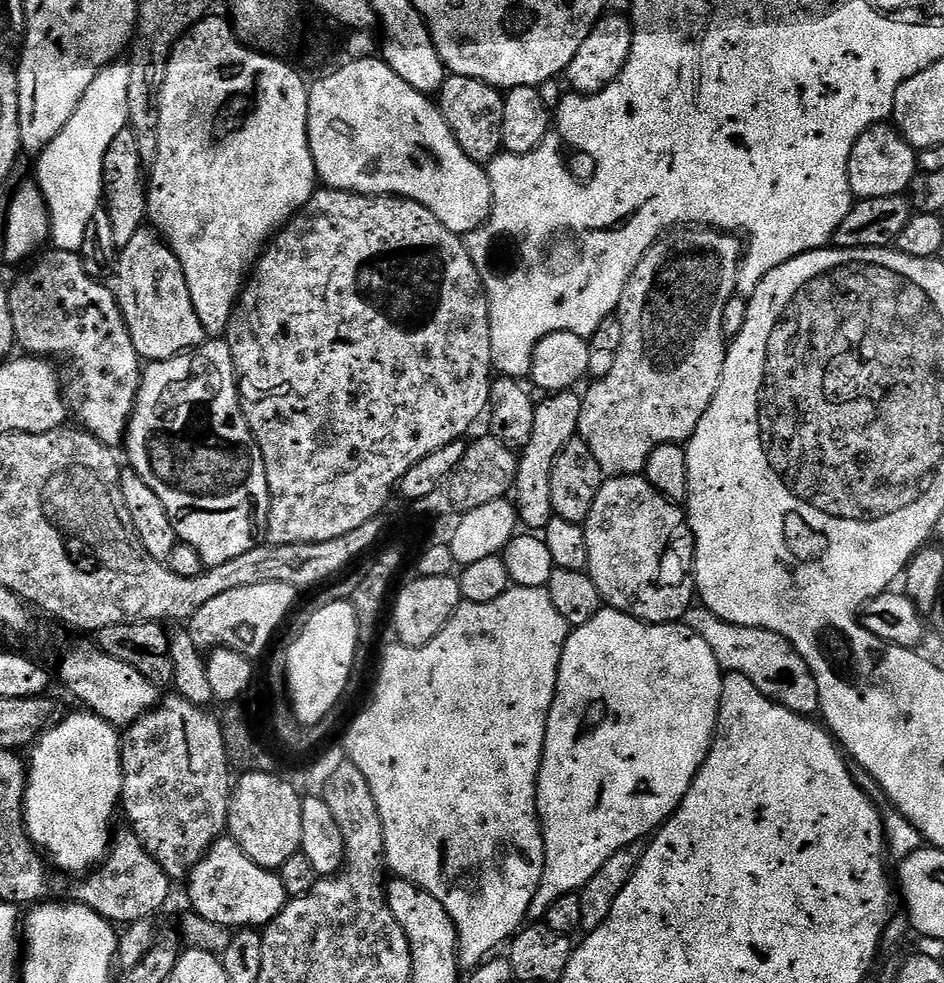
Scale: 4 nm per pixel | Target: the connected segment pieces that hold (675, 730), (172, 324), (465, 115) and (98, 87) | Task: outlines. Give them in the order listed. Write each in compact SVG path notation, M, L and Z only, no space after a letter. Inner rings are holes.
M604 606L586 623L575 625L569 631L558 666L554 702L548 711L548 733L544 739L544 753L536 783L536 812L540 816L540 832L544 835L544 869L542 882L534 894L534 902L530 902L529 921L543 921L550 906L558 902L558 898L579 893L580 889L586 886L586 882L590 882L590 878L594 878L594 874L602 870L606 858L614 858L614 854L618 854L618 850L623 848L639 845L638 842L643 836L651 837L664 821L669 820L680 808L682 798L686 798L702 762L708 757L716 731L723 681L724 676L710 646L681 622L646 624L643 620L635 620L625 612L619 612L616 608Z
M140 228L138 234L134 234L134 238L130 238L130 242L126 242L126 246L115 253L114 263L110 269L110 287L126 322L130 342L134 342L134 350L141 361L169 360L205 343L206 333L202 322L198 322L198 314L190 298L190 286L186 286L186 274L172 249L164 243L155 228Z
M449 75L438 93L438 109L450 128L458 146L470 159L481 166L487 165L489 160L493 160L501 151L502 145L502 110L504 109L504 96L501 89L492 88L485 80L475 80L473 76Z
M113 62L99 72L90 82L82 102L74 110L70 122L59 132L55 138L39 153L36 164L36 180L38 191L43 197L50 217L50 240L59 251L79 253L82 246L82 237L86 234L86 226L96 208L101 207L104 190L104 159L106 150L110 150L110 142L118 138L120 132L129 127L128 103L126 93L130 82L130 70L127 63Z

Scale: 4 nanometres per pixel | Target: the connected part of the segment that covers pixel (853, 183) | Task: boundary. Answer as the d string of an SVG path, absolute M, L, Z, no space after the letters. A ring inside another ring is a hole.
M891 123L875 124L873 128L868 128L858 138L858 142L854 142L848 163L848 181L853 197L863 202L907 193L910 182L918 171L916 154L917 149L904 141Z

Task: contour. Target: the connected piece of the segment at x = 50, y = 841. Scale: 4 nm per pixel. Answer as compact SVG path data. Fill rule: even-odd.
M72 712L64 721L53 723L31 745L32 761L26 764L24 785L24 829L28 838L45 857L50 858L64 872L87 874L107 857L112 837L112 819L122 804L124 795L124 771L120 761L122 736L112 725L95 712Z

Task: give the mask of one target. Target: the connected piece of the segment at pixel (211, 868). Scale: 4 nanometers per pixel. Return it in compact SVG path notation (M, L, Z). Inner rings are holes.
M221 838L213 842L210 850L192 867L187 877L188 900L192 903L191 911L210 923L220 925L229 930L260 930L284 909L290 897L286 894L286 886L282 886L279 875L275 871L255 864L231 838Z

